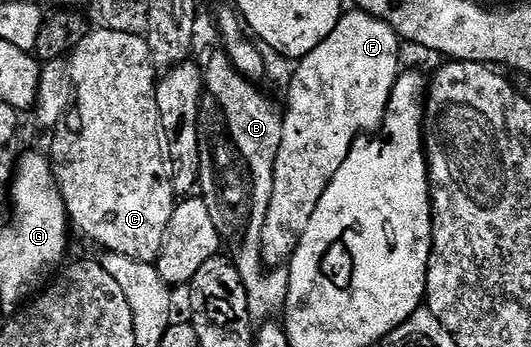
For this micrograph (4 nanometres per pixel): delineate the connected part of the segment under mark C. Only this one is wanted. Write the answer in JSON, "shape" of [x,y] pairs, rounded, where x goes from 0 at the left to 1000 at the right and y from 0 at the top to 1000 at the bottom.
{"shape":[[[190,84],[190,89],[166,86],[164,101],[141,133],[141,144],[130,161],[130,225],[137,242],[137,331],[141,320],[143,366],[139,378],[137,369],[126,366],[128,360],[119,360],[102,380],[105,389],[104,403],[96,412],[92,455],[98,481],[104,484],[104,519],[111,527],[111,542],[119,559],[132,640],[139,651],[143,643],[175,697],[188,700],[196,726],[232,732],[239,744],[256,746],[258,755],[290,761],[303,729],[305,697],[311,695],[311,671],[318,657],[318,637],[326,625],[333,588],[333,565],[330,536],[322,527],[322,487],[311,444],[311,401],[299,363],[299,317],[296,314],[296,280],[292,277],[296,202],[284,176],[282,135],[275,110],[267,101],[203,84]]]}

